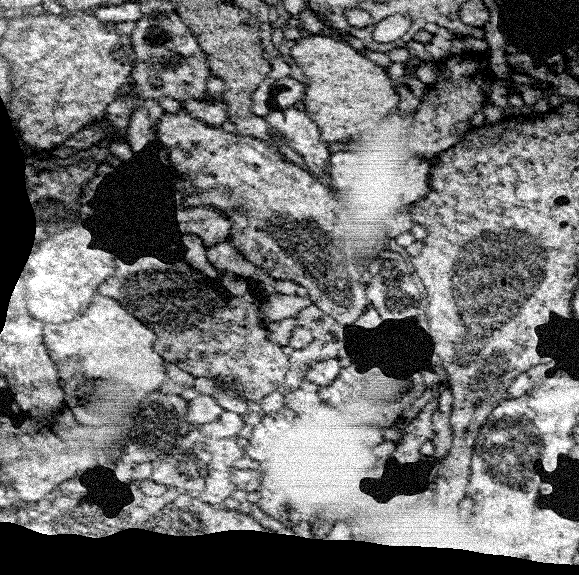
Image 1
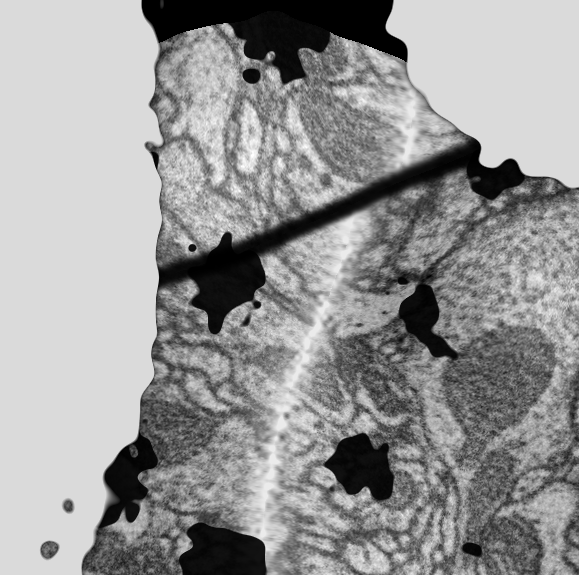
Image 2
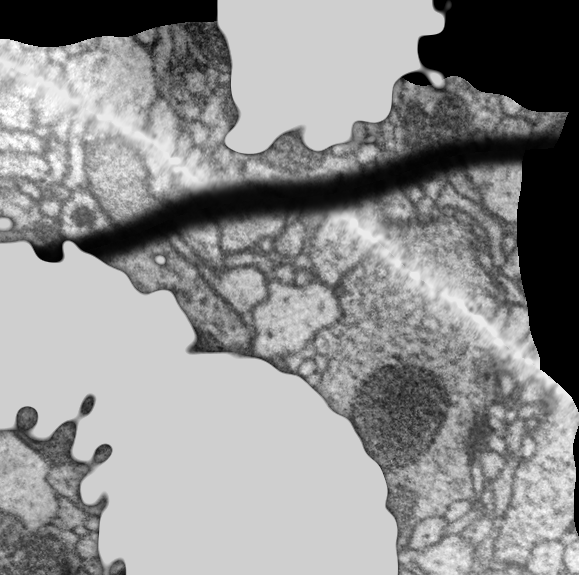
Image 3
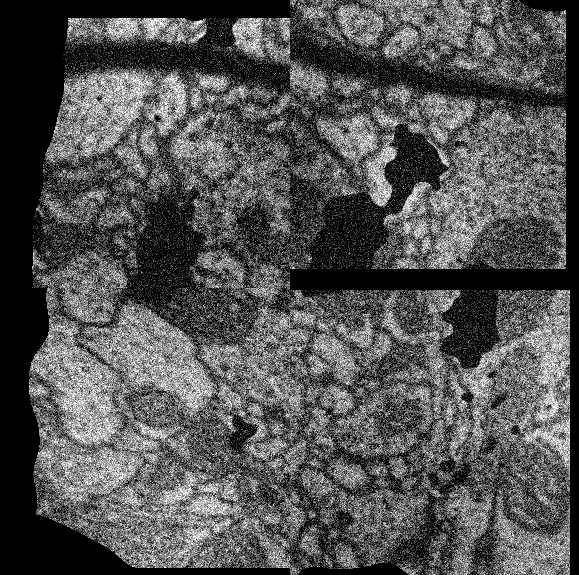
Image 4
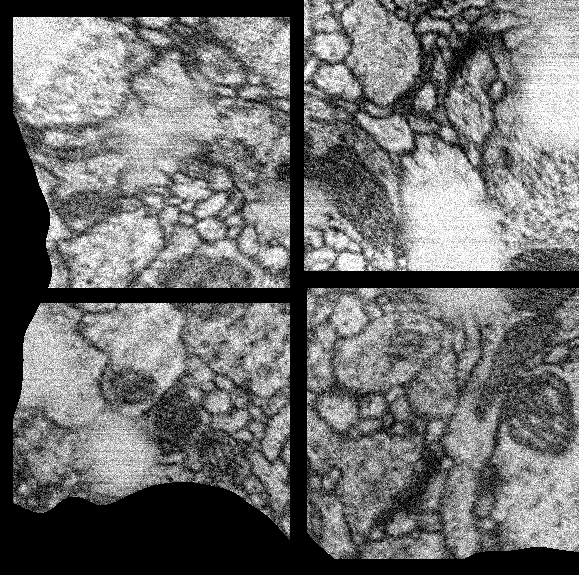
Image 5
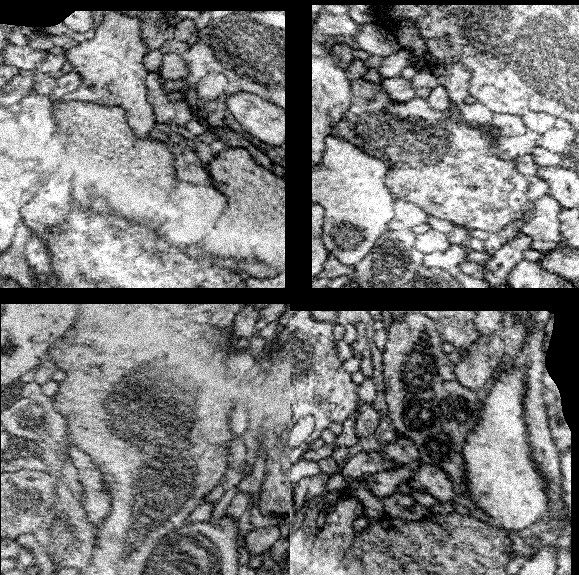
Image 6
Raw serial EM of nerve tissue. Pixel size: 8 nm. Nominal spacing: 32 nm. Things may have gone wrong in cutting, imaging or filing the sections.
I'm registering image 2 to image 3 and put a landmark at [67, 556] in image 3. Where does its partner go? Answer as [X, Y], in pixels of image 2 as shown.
[161, 562]

